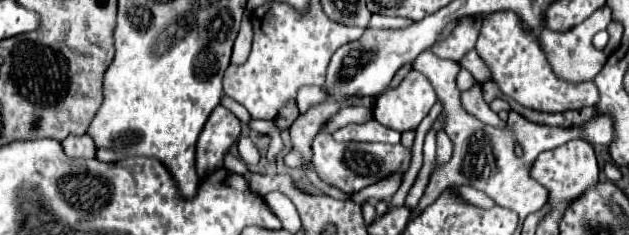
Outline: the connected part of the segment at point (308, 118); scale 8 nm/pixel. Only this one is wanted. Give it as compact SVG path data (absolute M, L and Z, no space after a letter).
M323 101L317 105L311 105L305 113L301 113L293 125L291 125L291 153L287 153L285 165L289 167L301 167L301 163L311 165L311 143L313 137L321 131L323 123L339 111L339 103L335 101Z

